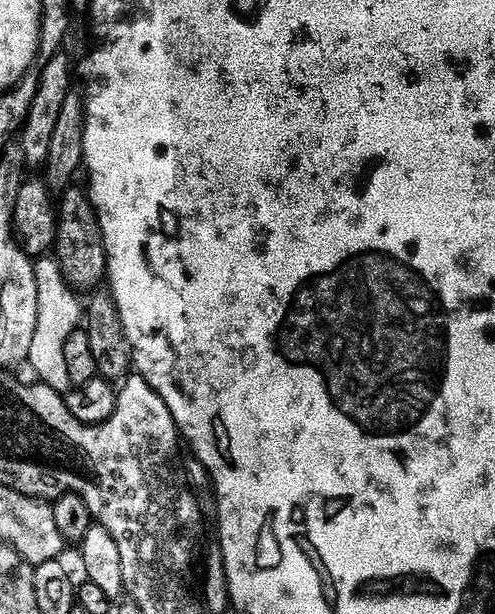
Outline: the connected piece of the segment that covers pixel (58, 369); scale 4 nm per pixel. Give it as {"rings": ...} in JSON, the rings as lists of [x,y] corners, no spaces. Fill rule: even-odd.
{"rings":[[[50,256],[37,257],[34,260],[34,278],[36,282],[36,331],[32,333],[32,346],[28,346],[26,364],[35,372],[37,379],[52,390],[67,393],[71,389],[68,382],[68,370],[64,363],[64,341],[79,327],[84,316],[80,296],[60,274],[60,268]]]}

